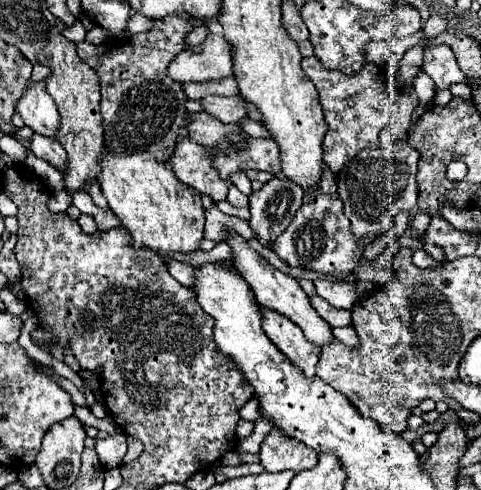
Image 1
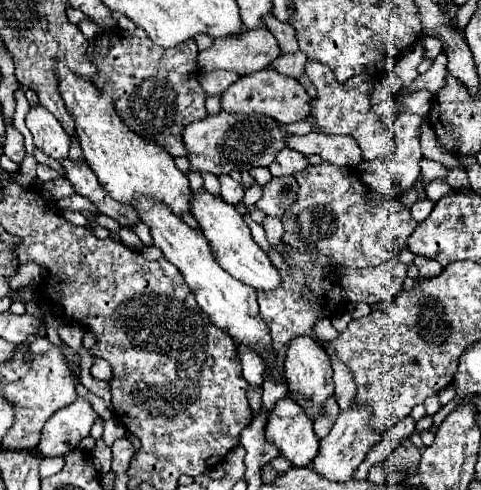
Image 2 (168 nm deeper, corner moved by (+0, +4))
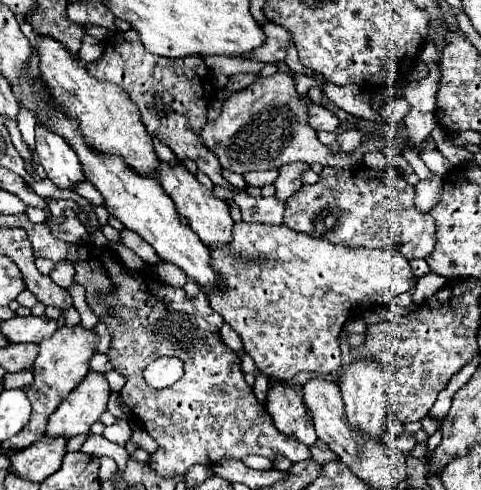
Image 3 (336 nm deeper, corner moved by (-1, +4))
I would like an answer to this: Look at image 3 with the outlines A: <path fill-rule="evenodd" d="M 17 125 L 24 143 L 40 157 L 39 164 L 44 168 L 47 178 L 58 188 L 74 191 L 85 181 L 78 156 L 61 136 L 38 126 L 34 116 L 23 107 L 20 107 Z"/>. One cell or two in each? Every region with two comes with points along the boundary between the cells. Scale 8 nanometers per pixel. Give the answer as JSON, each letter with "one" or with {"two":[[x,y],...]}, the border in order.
{"A":{"two":[[37,125],[34,128],[34,151]]}}

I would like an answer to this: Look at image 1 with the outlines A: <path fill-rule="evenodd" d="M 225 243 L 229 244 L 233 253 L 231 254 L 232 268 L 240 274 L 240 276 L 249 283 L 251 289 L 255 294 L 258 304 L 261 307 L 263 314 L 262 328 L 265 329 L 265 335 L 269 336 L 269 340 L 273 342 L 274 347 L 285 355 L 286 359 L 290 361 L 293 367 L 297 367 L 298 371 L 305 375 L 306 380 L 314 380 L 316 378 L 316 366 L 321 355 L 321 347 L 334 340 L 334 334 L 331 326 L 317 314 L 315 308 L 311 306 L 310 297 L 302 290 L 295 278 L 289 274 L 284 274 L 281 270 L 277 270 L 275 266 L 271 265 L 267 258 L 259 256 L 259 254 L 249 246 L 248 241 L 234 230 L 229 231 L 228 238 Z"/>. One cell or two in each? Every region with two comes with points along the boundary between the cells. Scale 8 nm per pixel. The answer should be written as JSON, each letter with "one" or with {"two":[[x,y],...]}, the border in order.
{"A":{"two":[[261,307],[271,308],[288,317],[312,343],[320,347]]}}

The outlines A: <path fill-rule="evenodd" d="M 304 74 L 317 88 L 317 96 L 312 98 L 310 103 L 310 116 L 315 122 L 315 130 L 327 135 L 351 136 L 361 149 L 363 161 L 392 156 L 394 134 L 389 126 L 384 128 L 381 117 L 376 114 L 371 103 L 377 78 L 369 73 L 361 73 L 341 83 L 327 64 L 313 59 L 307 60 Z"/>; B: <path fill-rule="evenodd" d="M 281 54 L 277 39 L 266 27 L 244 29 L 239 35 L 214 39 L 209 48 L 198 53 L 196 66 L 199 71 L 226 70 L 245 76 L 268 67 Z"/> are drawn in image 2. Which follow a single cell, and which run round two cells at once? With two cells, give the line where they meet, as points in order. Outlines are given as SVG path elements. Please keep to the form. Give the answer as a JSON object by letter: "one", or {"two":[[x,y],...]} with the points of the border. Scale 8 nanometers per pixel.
{"A":"one","B":"one"}

